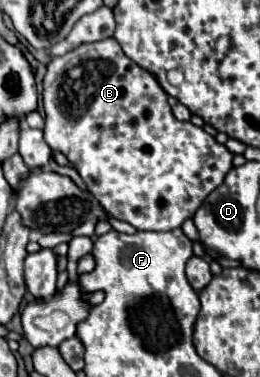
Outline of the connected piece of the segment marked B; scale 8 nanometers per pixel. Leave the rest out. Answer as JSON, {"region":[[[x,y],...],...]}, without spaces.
{"region":[[[111,37],[111,39],[103,39],[103,41],[95,41],[95,43],[85,43],[79,45],[77,49],[55,57],[49,61],[47,65],[47,73],[43,79],[43,107],[45,107],[45,141],[49,143],[51,149],[61,151],[69,163],[79,171],[79,175],[83,177],[83,181],[87,183],[87,189],[91,191],[91,195],[101,203],[101,207],[115,219],[127,221],[131,223],[135,229],[145,229],[145,231],[171,231],[183,225],[185,219],[191,219],[195,215],[195,211],[201,207],[201,203],[205,201],[205,197],[217,189],[225,175],[229,173],[229,169],[233,167],[233,153],[215,141],[215,137],[211,137],[209,133],[205,133],[201,127],[195,127],[191,121],[177,121],[175,115],[171,113],[171,107],[167,103],[167,93],[163,91],[163,87],[157,83],[157,79],[141,69],[139,65],[135,65],[119,47],[119,43]]]}

